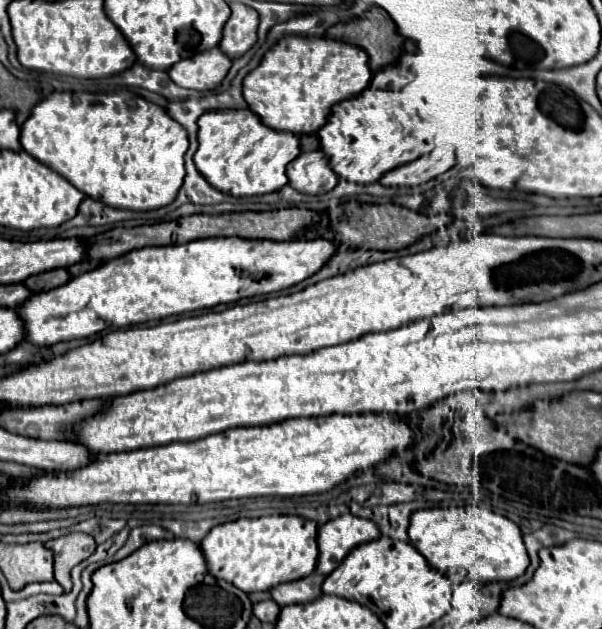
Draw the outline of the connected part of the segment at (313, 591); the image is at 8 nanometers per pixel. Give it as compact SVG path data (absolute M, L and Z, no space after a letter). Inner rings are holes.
M312 573L304 579L282 583L274 587L270 593L280 607L294 605L294 603L310 603L322 595L322 583L324 583L324 575Z

